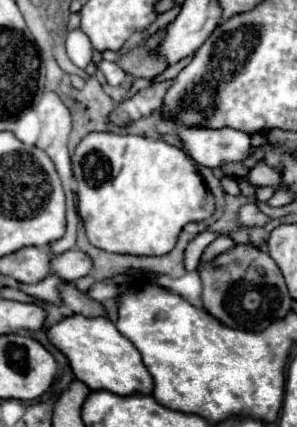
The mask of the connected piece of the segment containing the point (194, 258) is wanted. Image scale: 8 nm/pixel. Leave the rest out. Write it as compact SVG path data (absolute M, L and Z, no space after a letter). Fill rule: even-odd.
M205 230L205 232L201 232L193 242L189 242L189 246L187 246L187 250L185 250L185 268L187 268L189 272L197 268L197 262L201 260L203 250L205 250L217 236L219 236L217 232Z

